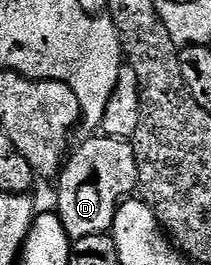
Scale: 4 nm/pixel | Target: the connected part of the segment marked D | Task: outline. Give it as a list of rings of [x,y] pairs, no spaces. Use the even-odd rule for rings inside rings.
[[[114,135],[86,140],[67,158],[56,185],[56,212],[72,241],[107,234],[120,203],[137,188],[137,161],[131,142]]]

